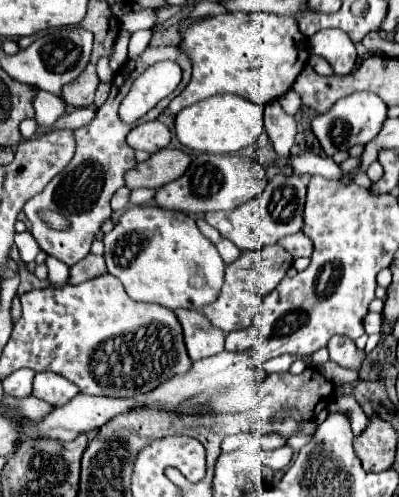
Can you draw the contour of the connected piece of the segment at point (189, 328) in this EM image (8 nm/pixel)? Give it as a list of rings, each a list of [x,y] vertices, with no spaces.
[[[176,309],[174,311],[178,321],[184,329],[184,343],[192,361],[212,357],[224,351],[224,331],[216,329],[204,313],[190,311],[190,309]]]

